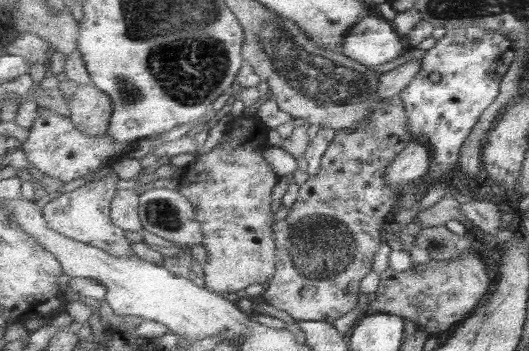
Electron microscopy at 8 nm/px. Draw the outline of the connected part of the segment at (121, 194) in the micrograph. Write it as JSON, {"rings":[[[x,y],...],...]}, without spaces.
{"rings":[[[119,189],[112,200],[112,220],[121,228],[142,233],[144,231],[139,214],[140,195],[135,189]]]}

